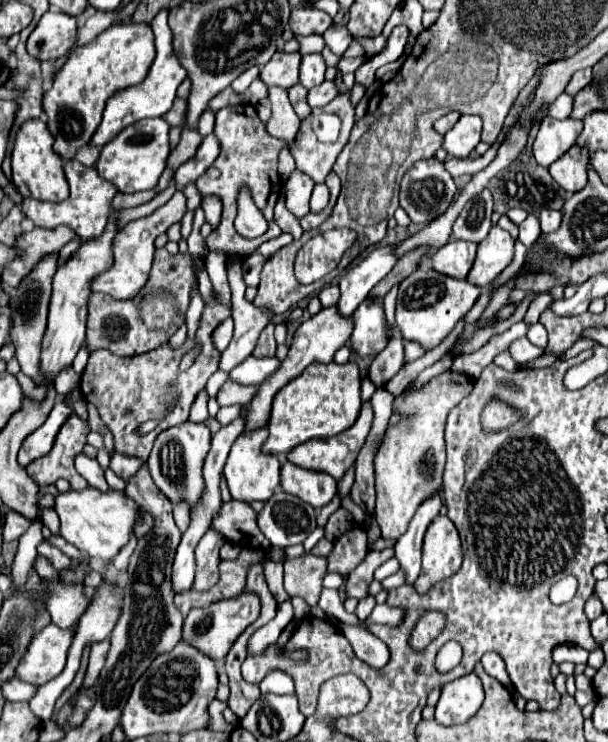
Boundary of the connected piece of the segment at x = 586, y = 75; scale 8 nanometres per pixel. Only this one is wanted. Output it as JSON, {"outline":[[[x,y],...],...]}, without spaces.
{"outline":[[[592,69],[576,71],[576,75],[572,75],[572,79],[570,79],[568,87],[566,87],[566,93],[568,93],[568,95],[576,95],[576,93],[582,91],[590,81],[592,81]]]}

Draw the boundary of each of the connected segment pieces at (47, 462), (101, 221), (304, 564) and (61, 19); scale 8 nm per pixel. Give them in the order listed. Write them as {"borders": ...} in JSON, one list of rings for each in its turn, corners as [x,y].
{"borders":[[[[72,415],[68,423],[60,429],[60,435],[56,437],[56,443],[52,451],[36,461],[32,461],[26,467],[26,473],[40,485],[52,485],[58,479],[70,481],[70,487],[74,491],[82,491],[88,487],[86,479],[78,475],[74,469],[74,457],[82,453],[86,445],[86,435],[90,433],[90,427],[86,421],[82,421],[78,415]]],[[[76,159],[66,161],[64,171],[66,171],[66,179],[70,185],[70,197],[62,203],[28,203],[28,199],[24,199],[22,209],[24,209],[26,217],[32,219],[34,225],[42,227],[42,229],[54,229],[58,225],[68,225],[84,241],[100,237],[104,233],[104,227],[106,227],[108,217],[112,213],[112,199],[118,193],[118,189],[112,183],[104,181],[96,173],[94,167],[84,167]]],[[[304,555],[284,561],[284,589],[290,597],[302,597],[310,606],[310,615],[326,620],[325,613],[317,606],[326,575],[326,559]]],[[[46,11],[32,35],[28,37],[28,53],[38,61],[58,59],[76,43],[76,19],[62,11]]]]}

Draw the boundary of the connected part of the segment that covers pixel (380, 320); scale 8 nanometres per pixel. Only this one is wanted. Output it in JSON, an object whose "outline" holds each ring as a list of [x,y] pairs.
{"outline":[[[364,299],[360,307],[354,311],[354,333],[350,337],[350,345],[360,357],[378,355],[386,343],[386,317],[384,317],[384,305],[378,299]]]}

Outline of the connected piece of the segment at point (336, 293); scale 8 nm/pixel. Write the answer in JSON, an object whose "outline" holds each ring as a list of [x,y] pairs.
{"outline":[[[336,283],[324,287],[320,291],[320,301],[322,301],[322,307],[330,307],[330,305],[336,305],[338,303],[338,297],[340,297],[340,287]]]}

